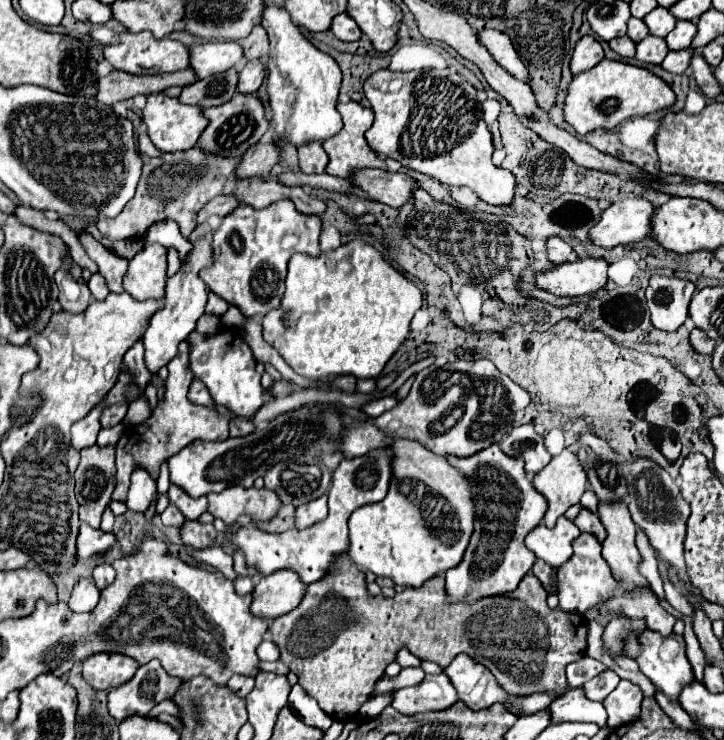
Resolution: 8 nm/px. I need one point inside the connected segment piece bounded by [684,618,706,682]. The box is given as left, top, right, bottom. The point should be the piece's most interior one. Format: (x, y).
(693, 651)

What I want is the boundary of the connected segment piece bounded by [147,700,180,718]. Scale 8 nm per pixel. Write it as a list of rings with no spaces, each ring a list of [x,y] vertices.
[[[164,700],[160,706],[154,708],[154,712],[148,713],[148,718],[157,718],[160,712],[168,712],[168,714],[180,714],[180,706],[174,700]]]

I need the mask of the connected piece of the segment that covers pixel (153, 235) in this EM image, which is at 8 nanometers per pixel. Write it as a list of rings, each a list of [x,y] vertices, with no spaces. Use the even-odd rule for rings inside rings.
[[[162,220],[162,222],[152,224],[146,234],[146,244],[150,244],[150,242],[160,242],[166,248],[174,246],[180,252],[182,260],[190,252],[190,240],[182,236],[182,232],[174,220]]]

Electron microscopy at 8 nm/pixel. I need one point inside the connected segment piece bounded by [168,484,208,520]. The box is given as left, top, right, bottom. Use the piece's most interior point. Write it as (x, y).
(191, 507)

